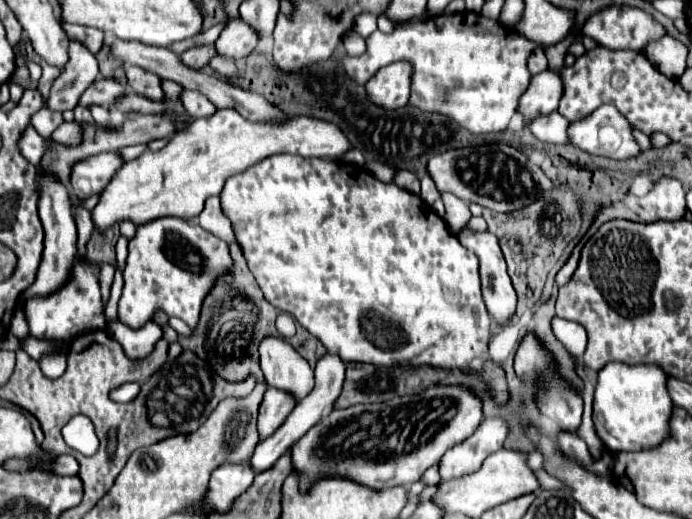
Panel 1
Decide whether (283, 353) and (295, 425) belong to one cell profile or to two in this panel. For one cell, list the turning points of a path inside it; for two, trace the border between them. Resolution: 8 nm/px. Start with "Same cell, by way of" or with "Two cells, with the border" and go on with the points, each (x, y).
Two cells, with the border (297, 403), (301, 402), (302, 398), (305, 398), (311, 392), (311, 389), (314, 387), (315, 378), (313, 367)

